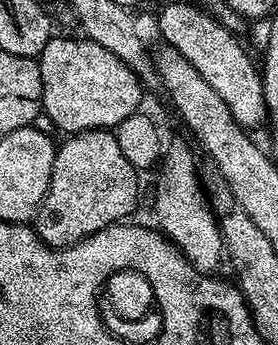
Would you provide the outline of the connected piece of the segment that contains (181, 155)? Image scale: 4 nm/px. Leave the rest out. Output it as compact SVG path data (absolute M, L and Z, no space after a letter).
M174 140L165 145L164 151L160 157L160 167L157 169L158 172L158 185L154 188L154 216L158 219L157 227L160 229L163 237L165 239L170 240L173 244L177 246L178 249L182 251L182 257L184 257L187 262L189 262L197 272L203 274L210 274L215 271L214 267L217 266L218 263L223 263L224 260L224 249L222 246L222 231L218 229L218 222L214 219L213 212L210 211L210 205L208 203L208 197L203 189L202 182L200 179L200 172L199 169L196 167L196 160L194 164L194 152L192 149L189 148L188 145L185 144L182 140Z

